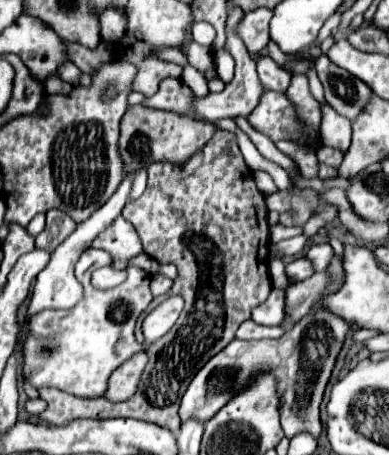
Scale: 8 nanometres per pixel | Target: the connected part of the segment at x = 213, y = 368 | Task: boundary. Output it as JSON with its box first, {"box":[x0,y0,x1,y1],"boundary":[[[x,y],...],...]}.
{"box":[180,310,350,438],"boundary":[[[324,310],[310,312],[306,318],[294,324],[282,338],[278,340],[260,340],[260,342],[246,342],[234,338],[224,350],[220,350],[214,358],[210,358],[204,368],[196,374],[196,378],[190,382],[186,394],[180,402],[180,418],[198,418],[202,422],[210,420],[226,402],[232,398],[234,390],[240,390],[250,380],[250,374],[254,370],[260,370],[266,366],[276,378],[278,378],[278,392],[282,398],[282,410],[280,410],[280,422],[284,428],[284,434],[288,438],[296,436],[302,430],[312,432],[314,436],[320,434],[322,422],[320,422],[320,400],[330,376],[332,362],[342,348],[344,336],[350,330],[348,322],[342,322],[342,318],[328,314]]]}

